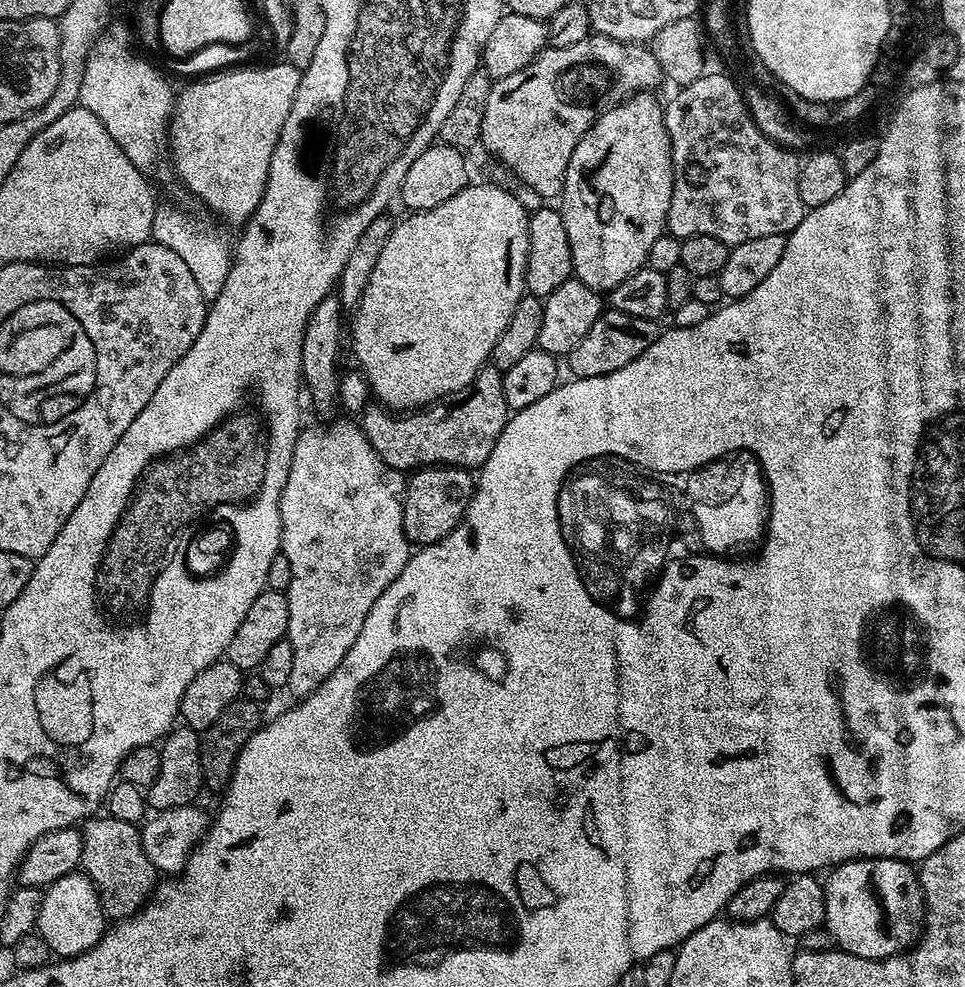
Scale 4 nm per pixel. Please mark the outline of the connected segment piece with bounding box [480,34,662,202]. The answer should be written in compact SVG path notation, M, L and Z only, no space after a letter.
M590 34L582 42L574 42L574 46L562 46L561 48L553 48L549 46L536 57L534 62L530 62L530 66L518 70L518 74L510 74L510 78L502 78L493 83L492 89L490 90L490 99L486 101L486 114L482 118L480 144L490 155L497 156L497 158L521 180L522 183L520 184L523 185L524 188L536 191L541 195L544 202L555 201L557 197L559 197L560 191L564 189L566 166L570 166L570 154L574 154L574 146L578 146L578 142L586 134L586 130L591 128L597 116L605 111L606 105L613 99L613 97L611 98L612 92L621 92L619 95L627 98L636 95L637 92L656 90L656 87L658 87L659 84L662 84L660 67L654 58L651 47L645 46L643 43L615 40L609 36Z

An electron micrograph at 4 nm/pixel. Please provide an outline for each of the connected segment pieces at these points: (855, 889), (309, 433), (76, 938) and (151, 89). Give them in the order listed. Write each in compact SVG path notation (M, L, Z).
M848 860L837 864L827 873L828 880L823 881L826 914L823 927L832 938L832 943L839 951L849 952L858 958L885 960L898 956L915 945L922 935L920 923L926 920L926 905L920 889L917 869L907 860Z
M344 420L341 424L336 424L331 428L328 424L316 424L313 428L308 426L301 427L300 436L296 440L294 446L294 458L290 466L290 474L286 478L286 486L282 490L282 498L280 499L280 517L282 518L282 526L280 527L280 551L286 558L286 562L290 562L290 586L286 593L288 597L288 609L290 610L290 622L288 623L287 639L290 646L294 646L294 666L290 670L290 676L287 678L287 693L301 700L309 696L326 680L330 678L330 674L334 674L334 670L338 670L338 665L342 662L342 658L346 658L346 650L350 650L350 646L354 646L354 638L358 638L358 630L362 630L362 622L366 622L366 614L370 614L370 606L374 606L374 602L378 602L378 598L382 594L382 590L386 590L386 586L390 586L390 582L394 582L394 578L398 578L398 574L402 574L402 566L406 566L410 555L410 541L404 532L404 485L406 483L405 473L398 471L397 468L386 466L386 462L382 462L382 458L378 454L378 450L374 450L374 446L370 446L370 442L366 438L364 429L359 423Z
M77 870L43 889L35 931L46 942L49 953L60 958L77 956L98 943L106 931L106 917L100 906L100 893L91 878Z
M116 22L109 23L104 33L94 42L88 55L85 73L82 74L82 90L80 91L79 107L90 110L102 126L106 126L106 134L118 142L122 154L134 162L134 166L141 170L149 170L160 159L165 159L166 149L169 147L168 126L172 119L174 107L174 88L164 81L164 76L148 60L143 60L134 49L134 36L122 25Z

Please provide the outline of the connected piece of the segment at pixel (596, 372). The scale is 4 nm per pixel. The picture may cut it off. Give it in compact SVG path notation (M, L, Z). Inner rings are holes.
M601 311L600 317L590 326L589 332L582 337L582 342L574 346L566 357L571 375L576 378L598 378L614 374L614 370L622 370L622 366L630 366L634 358L641 356L660 336L661 325L654 320L634 318L630 314Z

